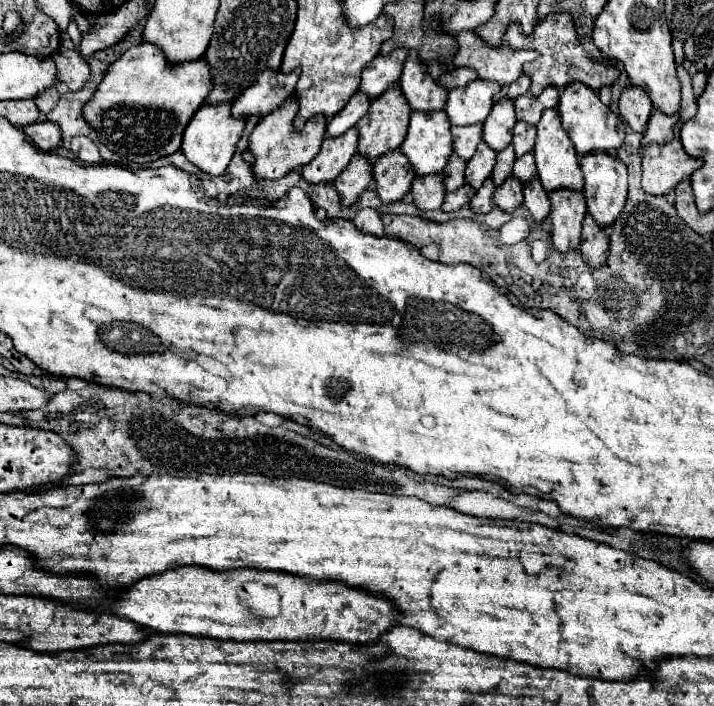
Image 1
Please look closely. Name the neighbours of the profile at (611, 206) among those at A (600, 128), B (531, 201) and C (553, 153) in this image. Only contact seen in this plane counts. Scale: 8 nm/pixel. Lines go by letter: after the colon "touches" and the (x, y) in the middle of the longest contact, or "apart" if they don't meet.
A: touches (598, 151)
B: apart
C: touches (582, 174)

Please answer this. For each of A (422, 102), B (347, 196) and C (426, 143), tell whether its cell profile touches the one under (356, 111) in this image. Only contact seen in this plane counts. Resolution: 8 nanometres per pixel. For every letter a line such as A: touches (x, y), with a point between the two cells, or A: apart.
A: apart
B: apart
C: apart

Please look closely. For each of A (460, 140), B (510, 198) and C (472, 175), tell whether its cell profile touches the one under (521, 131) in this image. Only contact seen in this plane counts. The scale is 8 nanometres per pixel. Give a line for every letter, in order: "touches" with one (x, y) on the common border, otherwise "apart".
A: apart
B: apart
C: apart

